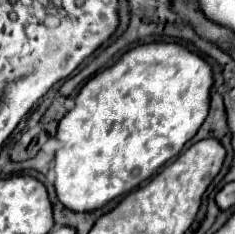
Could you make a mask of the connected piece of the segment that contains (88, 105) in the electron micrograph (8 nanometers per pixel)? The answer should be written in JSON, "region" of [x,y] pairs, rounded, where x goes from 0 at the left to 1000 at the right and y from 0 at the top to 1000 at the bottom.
{"region":[[[753,188],[557,205],[498,274],[396,325],[328,402],[319,462],[268,496],[243,547],[251,641],[234,650],[226,726],[251,863],[311,906],[396,906],[643,761],[838,573],[889,470],[898,359],[898,282]]]}

